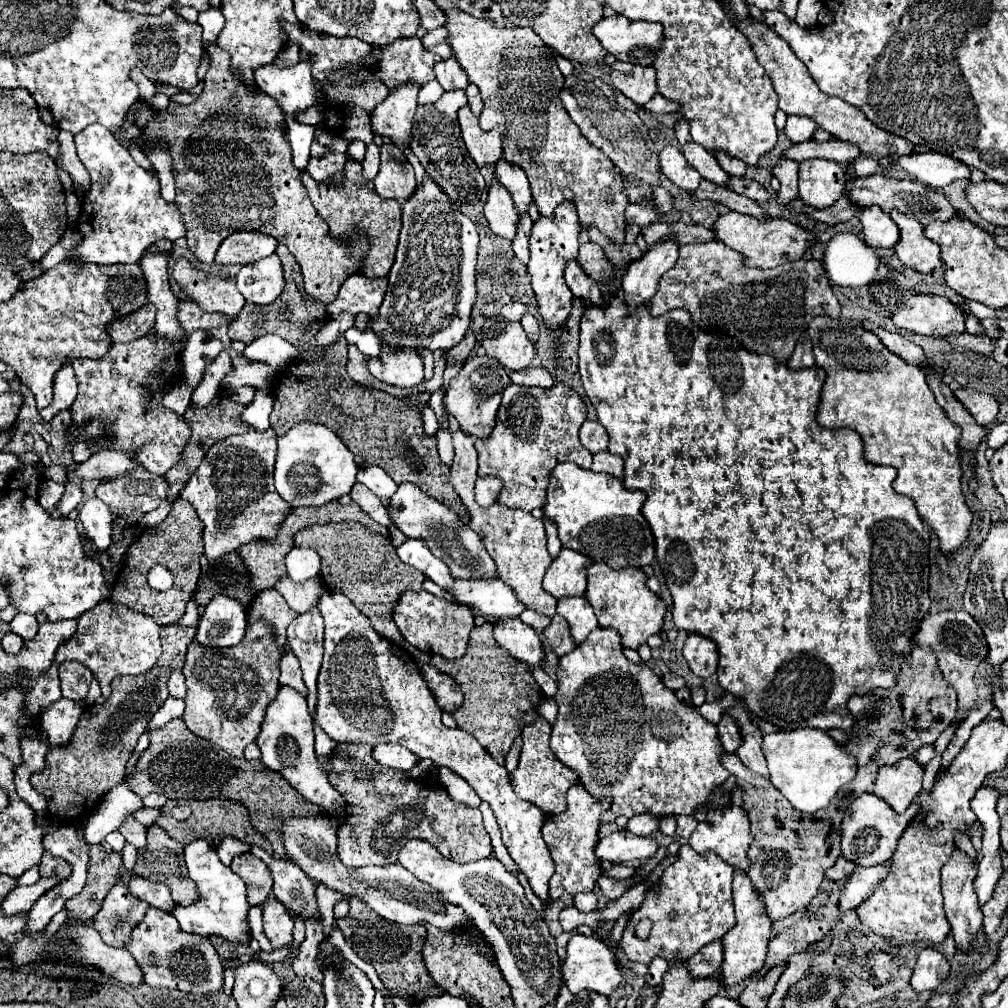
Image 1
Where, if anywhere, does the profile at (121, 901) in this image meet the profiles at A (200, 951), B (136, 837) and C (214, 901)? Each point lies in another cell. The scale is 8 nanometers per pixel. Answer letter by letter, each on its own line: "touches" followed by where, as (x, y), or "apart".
A: touches (135, 926)
B: apart
C: apart

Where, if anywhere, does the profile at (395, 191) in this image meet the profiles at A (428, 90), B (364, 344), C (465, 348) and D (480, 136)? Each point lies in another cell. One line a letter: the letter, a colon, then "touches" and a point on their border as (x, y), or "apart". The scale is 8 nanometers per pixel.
A: apart
B: touches (409, 196)
C: apart
D: apart

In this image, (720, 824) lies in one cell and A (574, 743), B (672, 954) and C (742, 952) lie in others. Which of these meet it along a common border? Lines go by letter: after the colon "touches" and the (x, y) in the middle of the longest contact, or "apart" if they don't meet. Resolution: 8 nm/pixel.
A: touches (724, 807)
B: touches (713, 853)
C: touches (741, 869)

